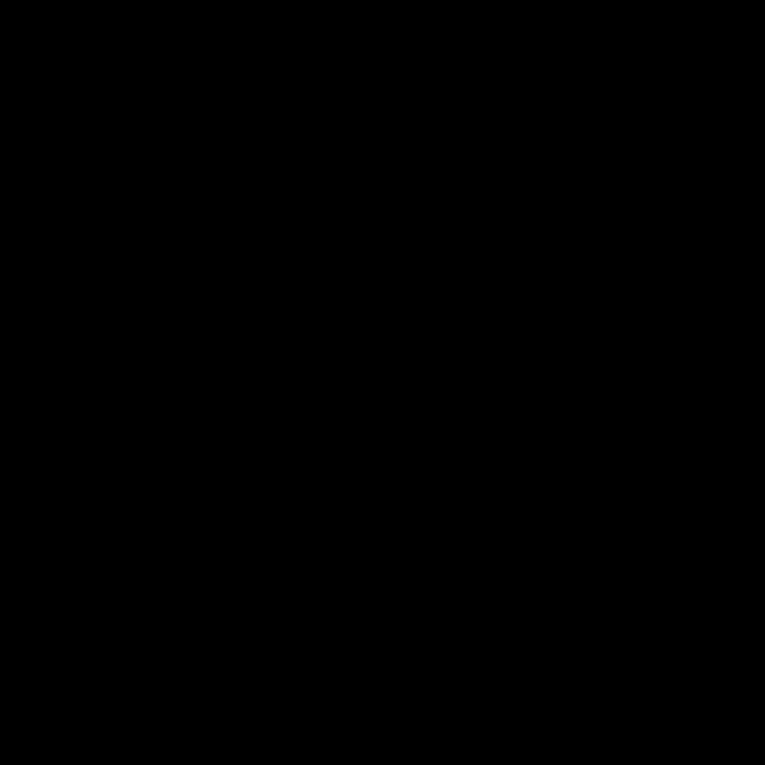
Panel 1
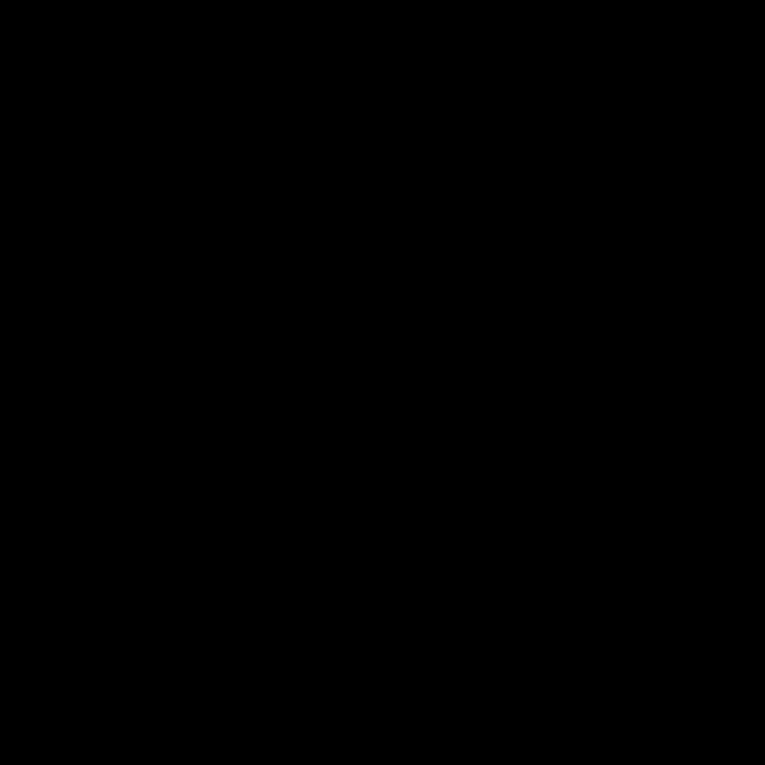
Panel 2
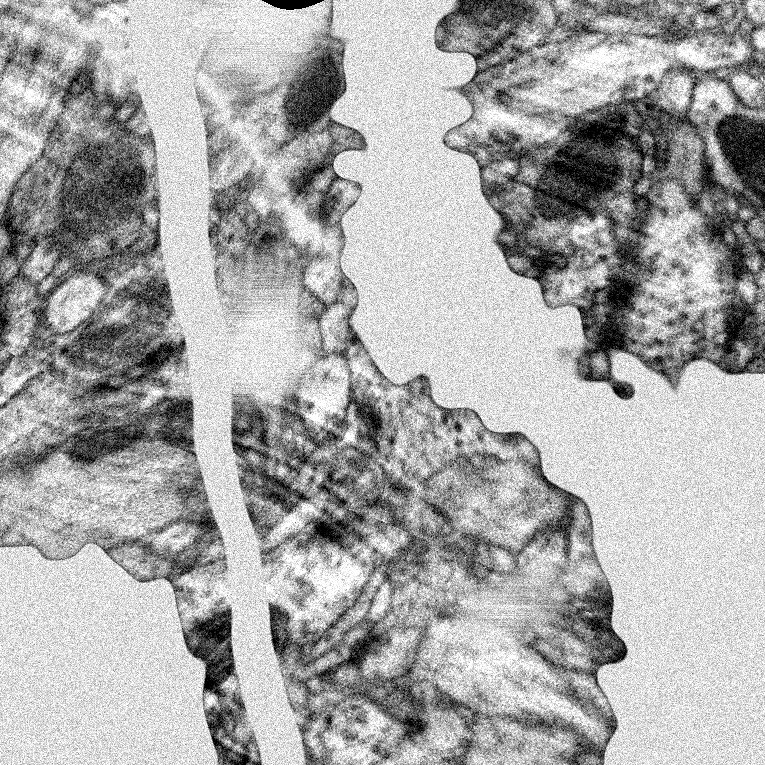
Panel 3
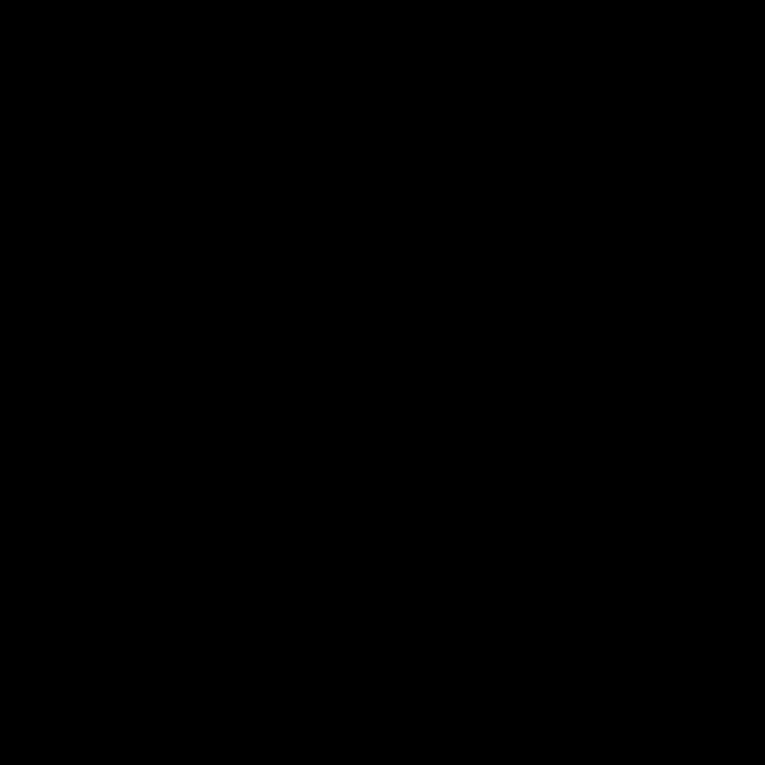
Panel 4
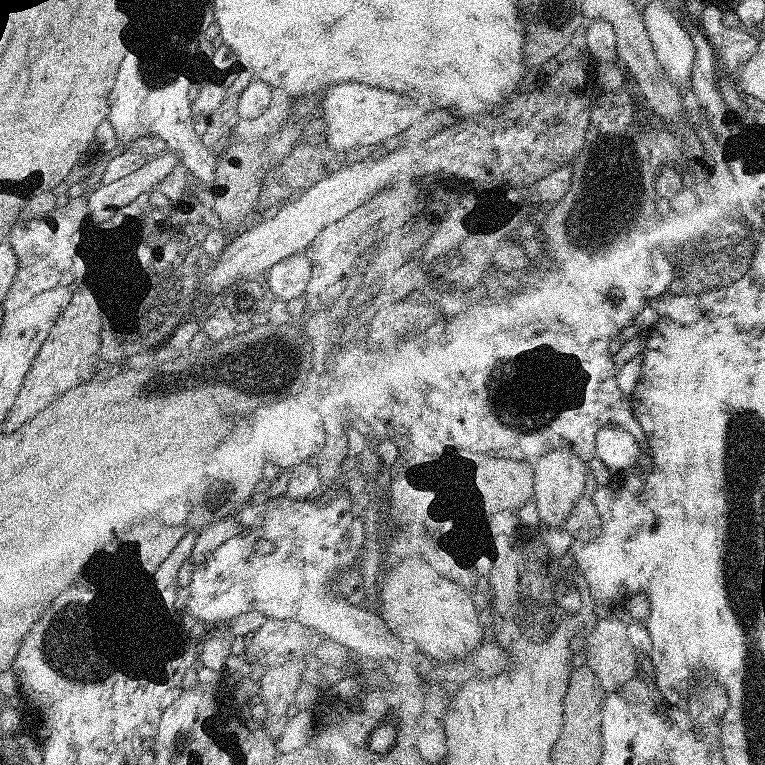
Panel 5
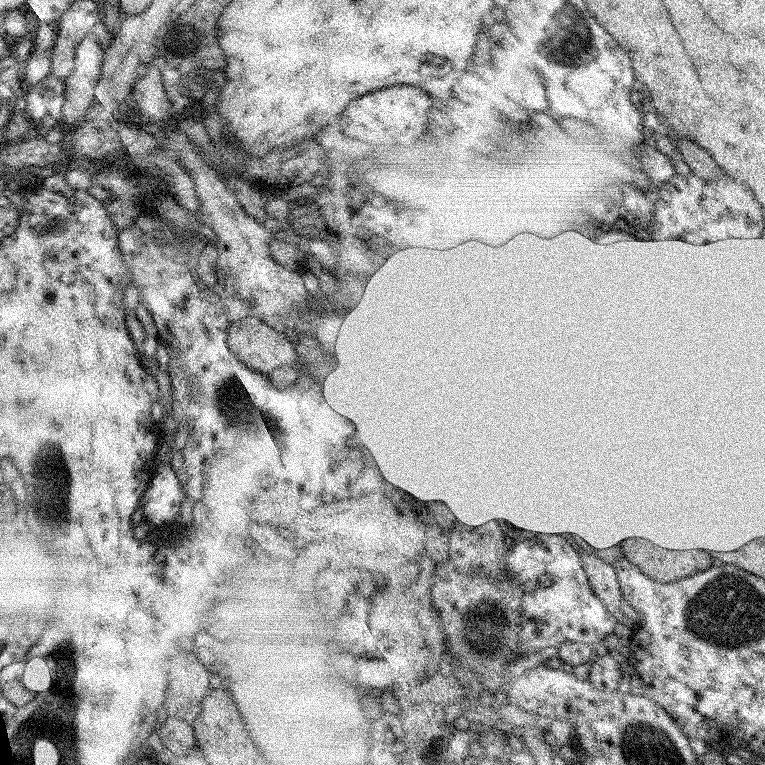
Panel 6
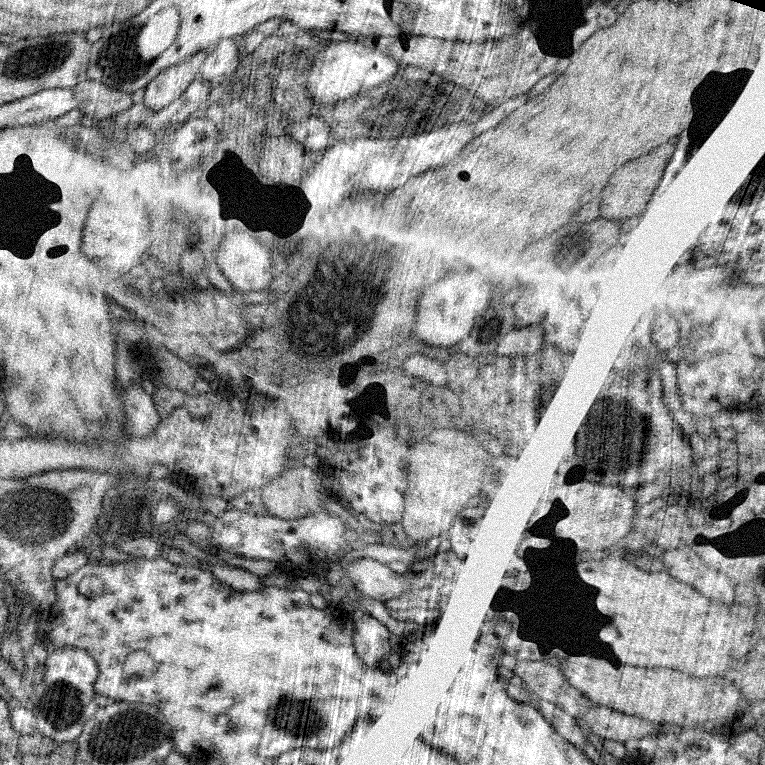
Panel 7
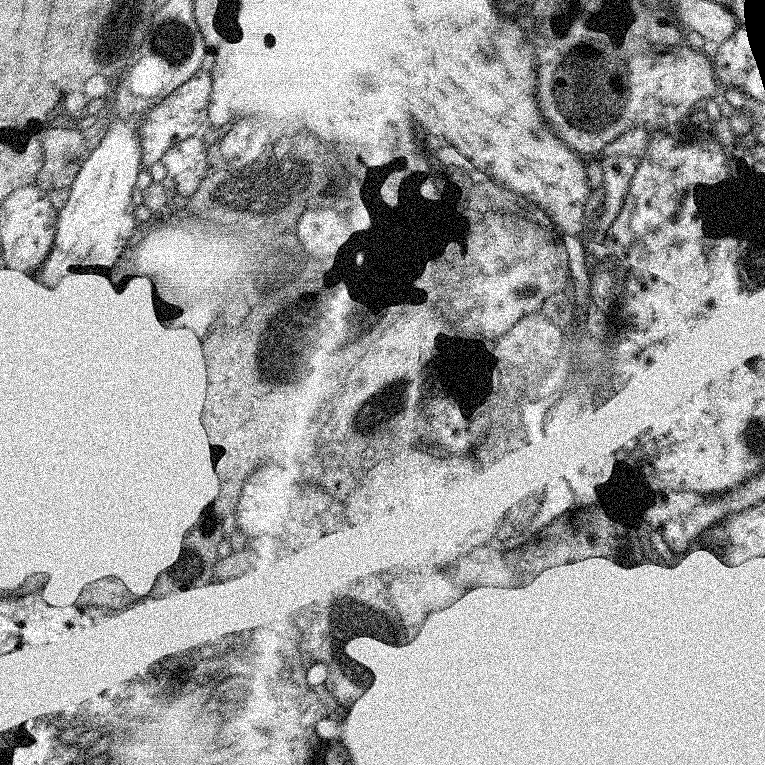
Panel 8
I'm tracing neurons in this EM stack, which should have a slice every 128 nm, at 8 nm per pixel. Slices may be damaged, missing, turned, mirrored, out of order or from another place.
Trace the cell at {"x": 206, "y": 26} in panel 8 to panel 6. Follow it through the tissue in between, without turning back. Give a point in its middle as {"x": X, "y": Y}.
{"x": 519, "y": 14}

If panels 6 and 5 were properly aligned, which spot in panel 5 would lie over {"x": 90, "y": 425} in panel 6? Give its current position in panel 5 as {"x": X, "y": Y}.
{"x": 701, "y": 392}

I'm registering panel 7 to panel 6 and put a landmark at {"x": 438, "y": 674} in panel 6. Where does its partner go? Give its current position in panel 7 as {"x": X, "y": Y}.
{"x": 628, "y": 496}

